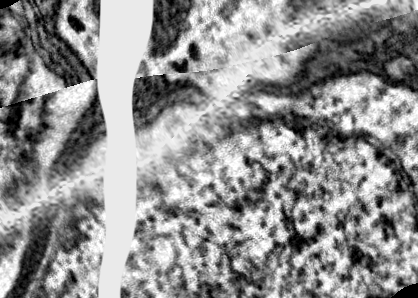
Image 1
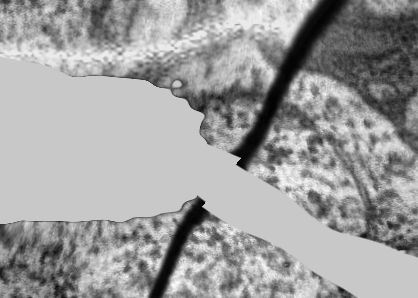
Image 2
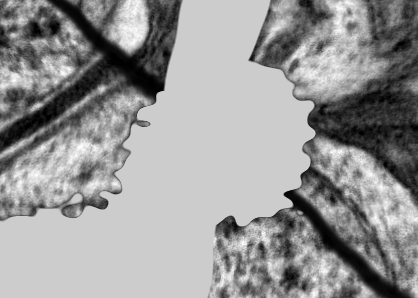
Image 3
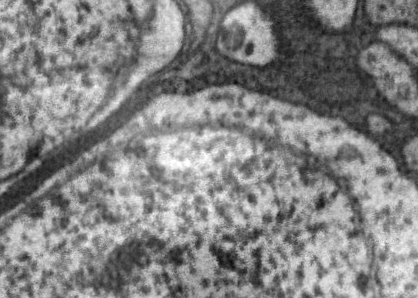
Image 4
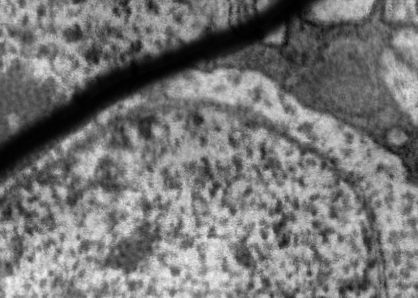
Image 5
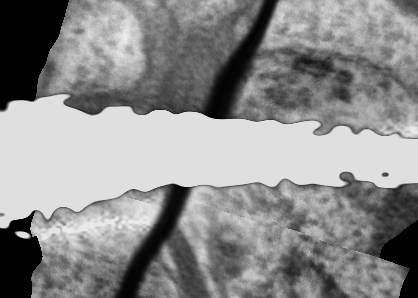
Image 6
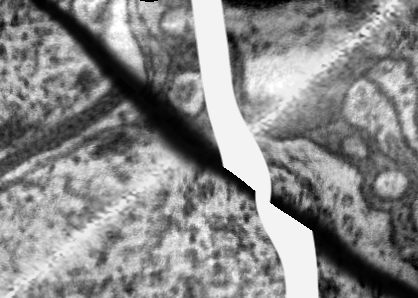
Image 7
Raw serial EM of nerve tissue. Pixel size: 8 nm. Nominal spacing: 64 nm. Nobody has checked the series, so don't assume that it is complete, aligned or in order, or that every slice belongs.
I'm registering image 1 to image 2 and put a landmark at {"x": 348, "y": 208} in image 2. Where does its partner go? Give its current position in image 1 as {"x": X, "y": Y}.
{"x": 393, "y": 194}

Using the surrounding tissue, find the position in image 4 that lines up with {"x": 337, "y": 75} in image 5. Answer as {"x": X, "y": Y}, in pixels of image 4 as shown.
{"x": 311, "y": 74}

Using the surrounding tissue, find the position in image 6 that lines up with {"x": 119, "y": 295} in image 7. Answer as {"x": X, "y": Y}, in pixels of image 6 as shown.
{"x": 381, "y": 288}

